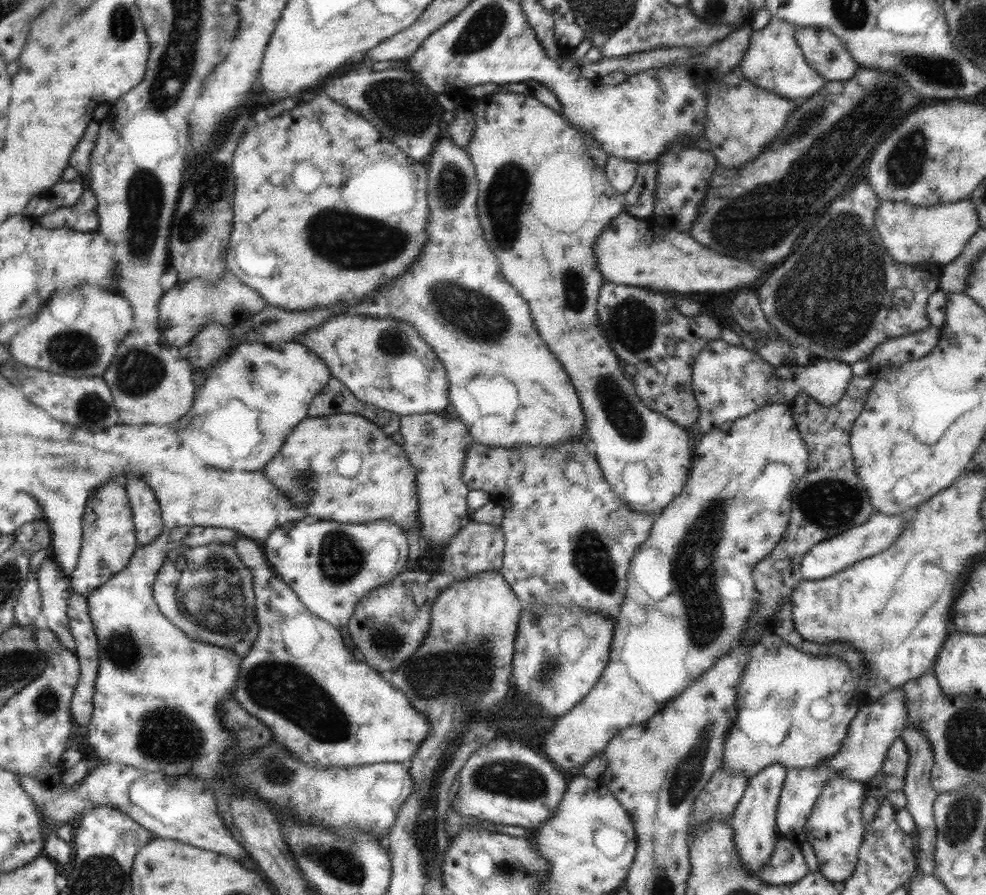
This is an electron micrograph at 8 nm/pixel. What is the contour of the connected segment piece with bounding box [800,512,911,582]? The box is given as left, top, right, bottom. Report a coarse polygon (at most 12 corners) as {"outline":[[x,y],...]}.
{"outline":[[905,515],[867,522],[815,544],[801,560],[814,582],[887,549]]}

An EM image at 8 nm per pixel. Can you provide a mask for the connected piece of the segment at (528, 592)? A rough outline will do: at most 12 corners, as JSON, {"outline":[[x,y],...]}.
{"outline":[[586,437],[474,442],[464,485],[506,512],[524,605],[609,618],[656,515],[612,492]]}

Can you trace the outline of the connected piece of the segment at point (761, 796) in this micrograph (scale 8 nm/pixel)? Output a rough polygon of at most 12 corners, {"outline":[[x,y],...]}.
{"outline":[[788,767],[748,779],[730,819],[743,868],[756,877],[775,847]]}

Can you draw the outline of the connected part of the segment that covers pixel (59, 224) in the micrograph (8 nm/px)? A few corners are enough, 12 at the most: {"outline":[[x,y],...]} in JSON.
{"outline":[[84,186],[76,205],[51,209],[42,228],[99,230],[97,200]]}

